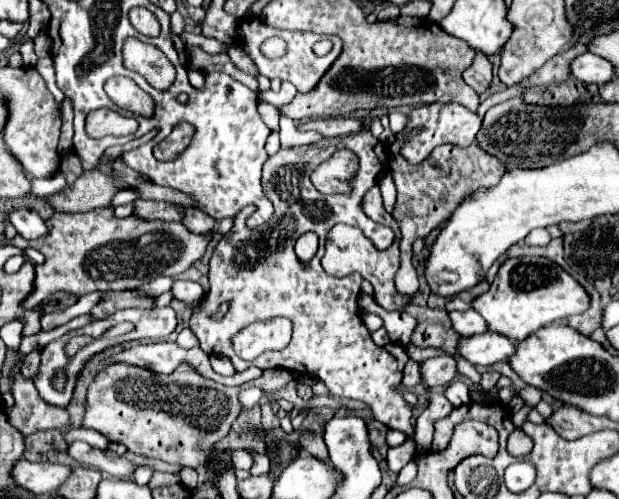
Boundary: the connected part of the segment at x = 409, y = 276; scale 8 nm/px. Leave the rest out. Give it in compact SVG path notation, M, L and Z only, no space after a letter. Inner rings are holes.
M470 145L466 149L458 147L438 147L432 155L418 165L406 163L400 155L392 155L388 159L388 167L392 169L394 183L398 189L394 219L400 225L402 241L400 241L400 269L396 273L396 289L402 295L414 295L418 291L418 277L412 265L412 241L418 237L426 237L434 227L450 217L450 213L468 197L472 191L494 187L502 175L506 173L504 165L482 151L478 145Z

